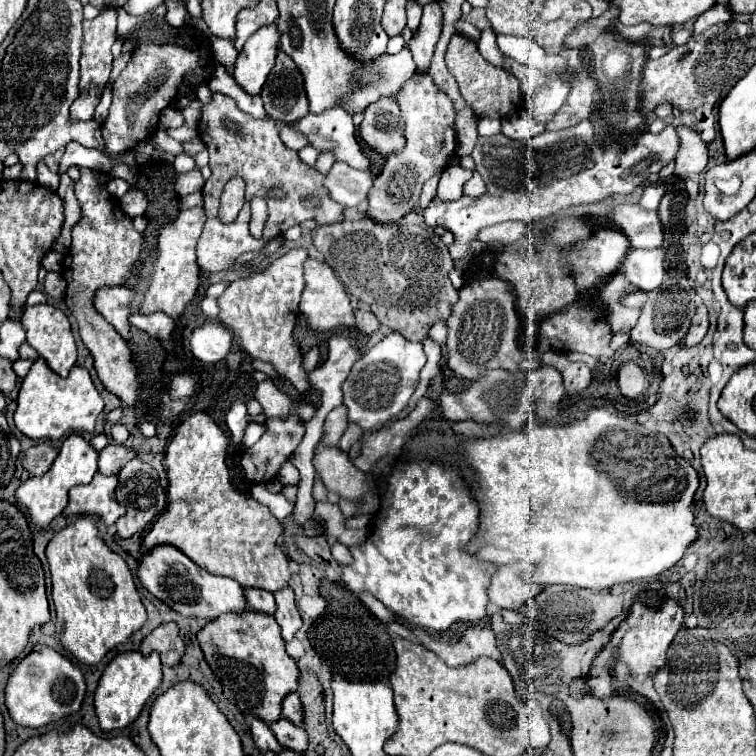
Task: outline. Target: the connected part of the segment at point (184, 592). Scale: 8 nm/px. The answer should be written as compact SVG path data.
M160 545L146 553L140 561L138 577L152 595L156 595L160 601L164 601L184 617L216 619L222 613L242 613L246 609L244 587L238 581L206 573L204 569L196 567L186 555L182 555L182 551L172 549L172 545Z

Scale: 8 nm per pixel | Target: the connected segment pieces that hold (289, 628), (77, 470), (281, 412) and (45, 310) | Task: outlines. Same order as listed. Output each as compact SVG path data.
M292 587L276 591L274 597L276 597L276 605L278 605L274 617L276 617L278 625L282 627L284 641L288 643L288 641L294 639L296 631L302 627L302 617L298 613L296 603L294 603L294 591L292 591Z
M72 433L64 439L58 457L54 459L52 467L40 475L40 477L28 477L16 491L18 503L22 503L24 507L28 507L32 521L40 527L46 527L56 515L60 515L64 511L64 507L68 505L68 491L74 485L82 485L86 481L90 481L94 477L94 473L98 471L98 451L84 441L78 433Z
M266 379L258 385L256 393L254 393L254 399L262 405L264 409L264 415L266 419L270 417L290 417L290 415L296 415L300 417L302 421L308 421L312 415L314 415L314 407L308 405L308 403L300 403L300 405L294 405L290 401L288 395L284 395L280 389L274 387L272 379Z
M34 305L24 309L22 313L22 323L26 327L26 341L38 351L38 355L46 361L46 365L58 373L60 377L66 377L68 371L76 363L76 341L70 331L70 321L68 317L54 305Z

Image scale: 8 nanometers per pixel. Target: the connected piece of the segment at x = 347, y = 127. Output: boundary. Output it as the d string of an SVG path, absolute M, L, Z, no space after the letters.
M334 107L320 115L308 113L302 121L298 121L298 129L318 151L332 151L336 161L344 161L354 169L368 169L370 163L354 135L352 115L344 113L342 107Z

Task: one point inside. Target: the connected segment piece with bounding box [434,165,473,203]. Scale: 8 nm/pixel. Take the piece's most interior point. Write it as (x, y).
(450, 187)

